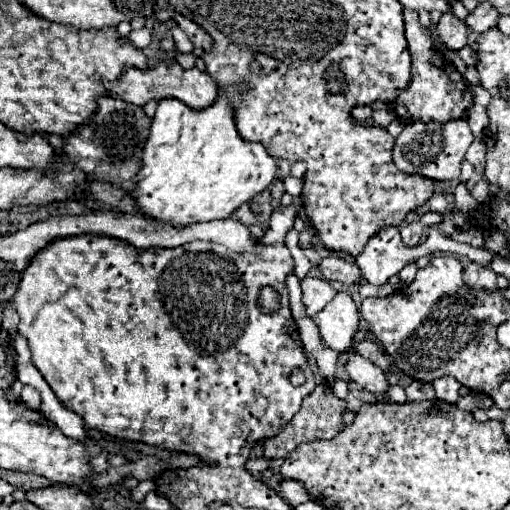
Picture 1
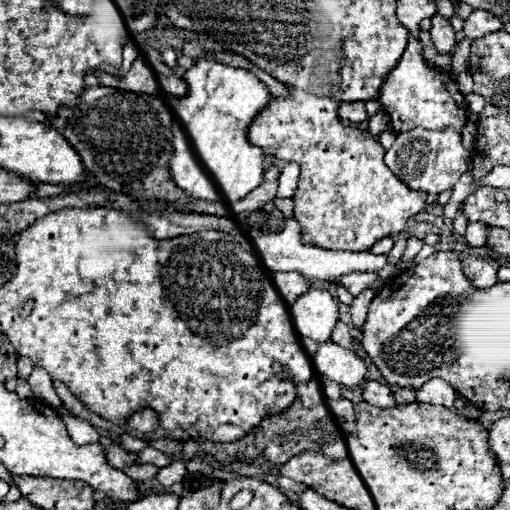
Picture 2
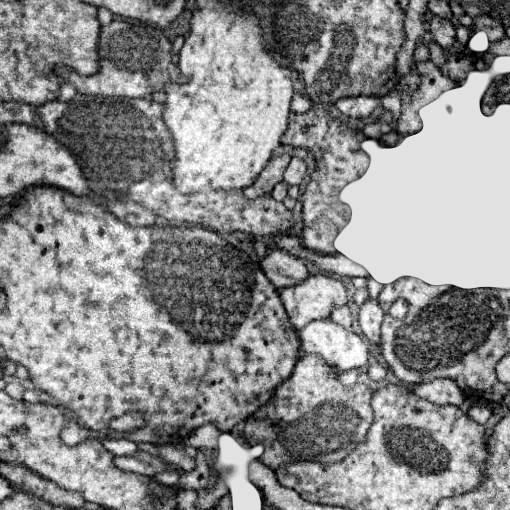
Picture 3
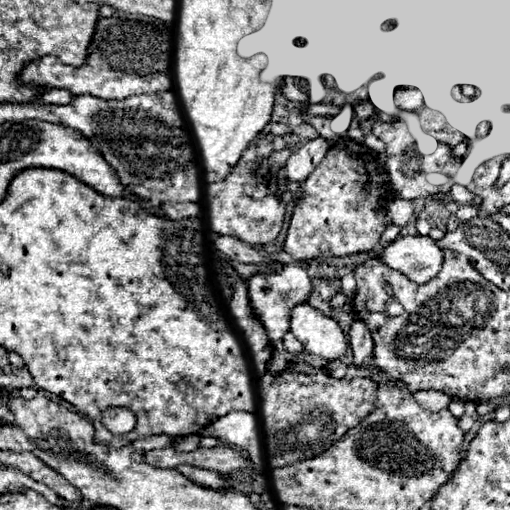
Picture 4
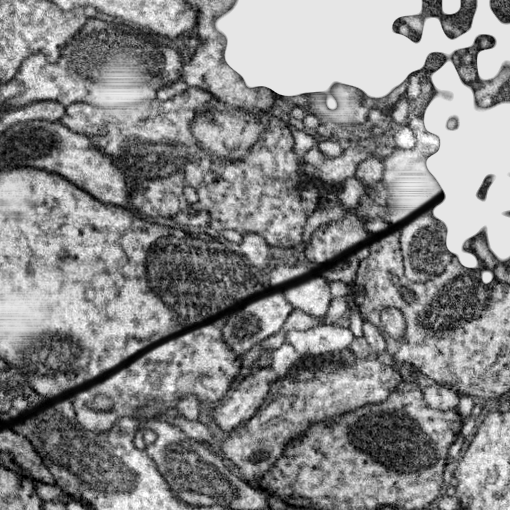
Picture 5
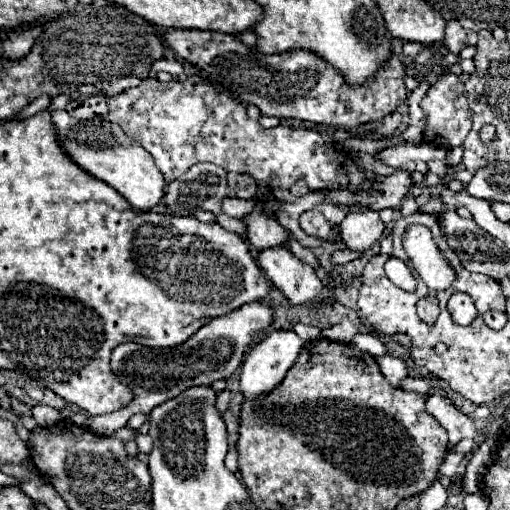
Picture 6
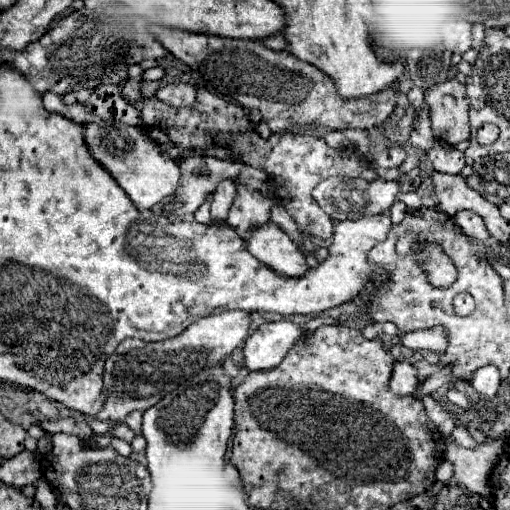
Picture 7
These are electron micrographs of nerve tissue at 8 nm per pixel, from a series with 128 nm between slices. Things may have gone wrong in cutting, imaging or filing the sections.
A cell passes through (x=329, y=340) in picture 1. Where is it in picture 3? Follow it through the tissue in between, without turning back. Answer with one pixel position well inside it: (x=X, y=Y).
(x=314, y=299)

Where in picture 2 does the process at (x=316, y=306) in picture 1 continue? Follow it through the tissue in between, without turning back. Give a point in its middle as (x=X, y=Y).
(x=288, y=285)

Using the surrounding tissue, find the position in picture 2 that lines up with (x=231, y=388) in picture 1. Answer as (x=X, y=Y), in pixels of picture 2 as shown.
(x=241, y=383)

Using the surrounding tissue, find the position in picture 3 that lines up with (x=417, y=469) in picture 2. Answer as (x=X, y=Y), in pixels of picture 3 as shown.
(x=425, y=465)

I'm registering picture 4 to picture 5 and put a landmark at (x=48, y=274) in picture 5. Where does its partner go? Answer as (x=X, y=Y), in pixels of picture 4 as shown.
(x=51, y=265)

